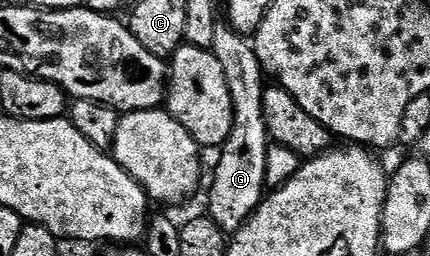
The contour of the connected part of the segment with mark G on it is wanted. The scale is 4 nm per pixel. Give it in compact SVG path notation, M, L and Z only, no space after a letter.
M228 23L215 27L215 43L212 47L215 59L223 67L227 87L231 91L233 104L233 126L231 135L220 146L221 158L213 169L213 182L209 185L210 217L226 235L232 235L243 227L243 223L260 207L266 196L265 172L267 151L271 144L269 128L263 115L263 95L267 88L267 74L255 55L252 40L246 34L235 31Z

